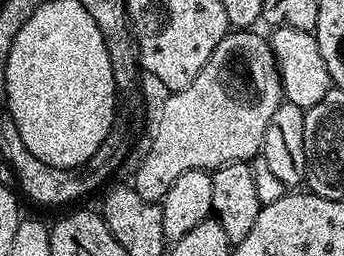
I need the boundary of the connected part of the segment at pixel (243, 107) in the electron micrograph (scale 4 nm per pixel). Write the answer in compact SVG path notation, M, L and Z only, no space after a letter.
M229 31L210 51L210 59L194 75L194 83L170 93L161 118L154 123L148 154L136 169L134 188L142 199L163 202L174 179L188 169L215 171L235 161L251 162L263 150L270 115L284 101L284 88L272 42L256 32Z

